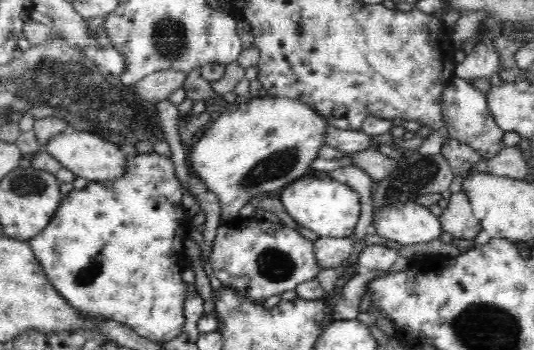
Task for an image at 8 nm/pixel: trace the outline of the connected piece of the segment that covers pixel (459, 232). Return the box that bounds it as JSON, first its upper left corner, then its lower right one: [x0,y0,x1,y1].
[438,191,482,239]

